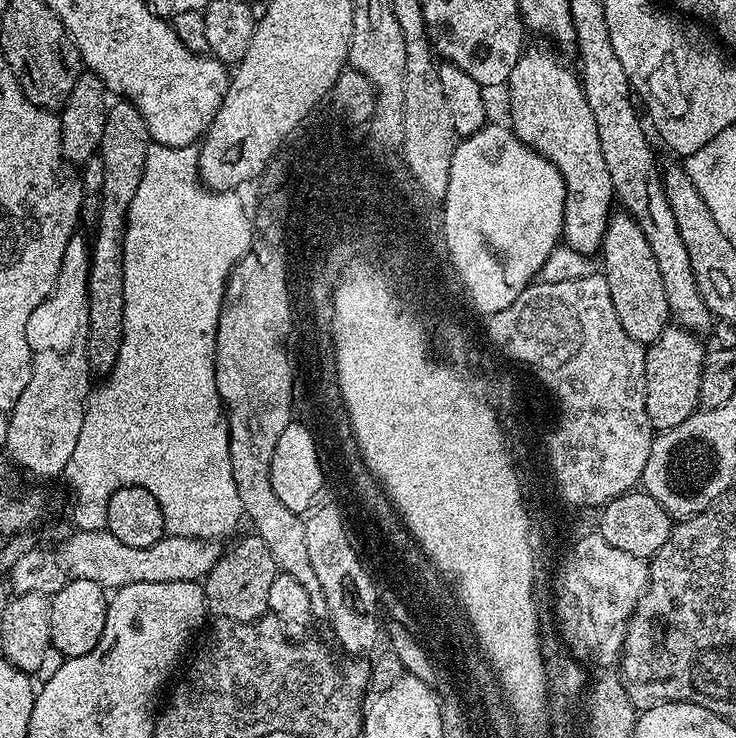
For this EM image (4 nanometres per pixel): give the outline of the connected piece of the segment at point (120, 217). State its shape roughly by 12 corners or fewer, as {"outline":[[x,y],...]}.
{"outline":[[109,103],[88,275],[88,367],[107,377],[124,337],[124,232],[154,141]]}

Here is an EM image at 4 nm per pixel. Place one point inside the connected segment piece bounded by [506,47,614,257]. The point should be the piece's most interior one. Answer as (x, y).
(549, 110)

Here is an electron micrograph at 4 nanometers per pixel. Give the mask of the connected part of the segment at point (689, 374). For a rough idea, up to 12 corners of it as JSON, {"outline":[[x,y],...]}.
{"outline":[[669,326],[646,348],[646,414],[682,426],[700,408],[706,347]]}

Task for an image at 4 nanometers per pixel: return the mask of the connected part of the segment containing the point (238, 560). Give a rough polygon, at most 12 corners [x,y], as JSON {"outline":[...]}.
{"outline":[[260,536],[242,537],[202,580],[209,613],[268,612],[277,571]]}

